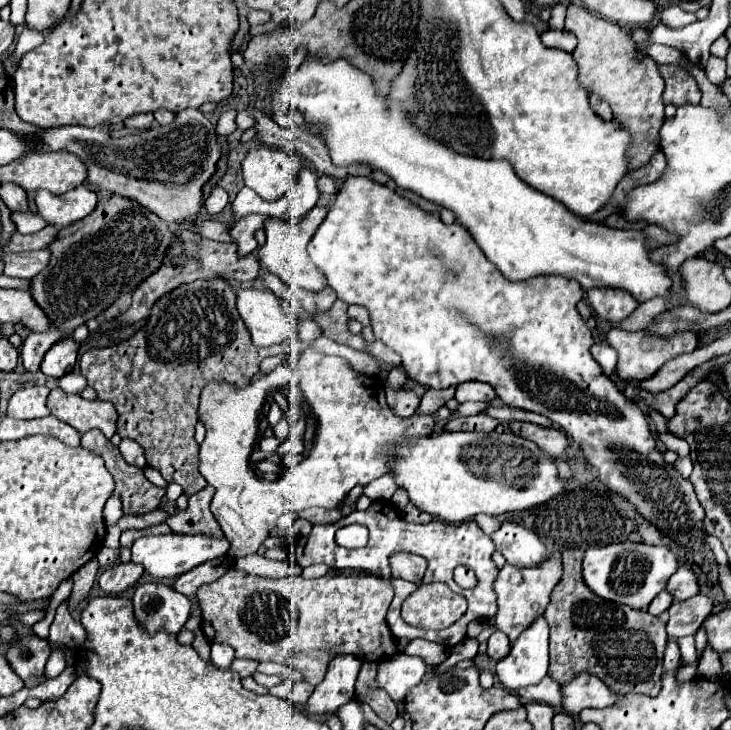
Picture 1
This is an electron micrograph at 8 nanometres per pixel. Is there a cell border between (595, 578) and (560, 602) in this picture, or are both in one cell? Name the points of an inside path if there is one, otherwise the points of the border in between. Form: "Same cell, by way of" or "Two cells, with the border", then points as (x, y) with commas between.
Two cells, with the border (584, 550), (582, 578), (585, 585), (595, 595), (598, 595), (598, 598), (605, 599), (606, 602), (632, 607), (634, 610), (646, 611)

